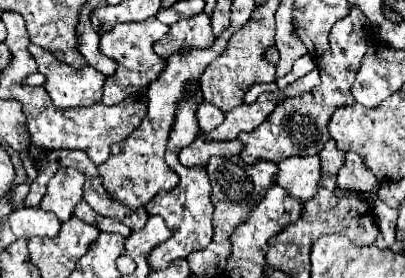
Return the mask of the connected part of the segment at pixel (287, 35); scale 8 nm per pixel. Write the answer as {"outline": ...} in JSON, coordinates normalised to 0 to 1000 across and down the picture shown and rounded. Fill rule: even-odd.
{"outline":[[[681,86],[681,173],[691,187],[691,223],[681,230],[681,273],[706,273],[721,230],[756,194],[756,165],[726,122],[721,86]]]}

